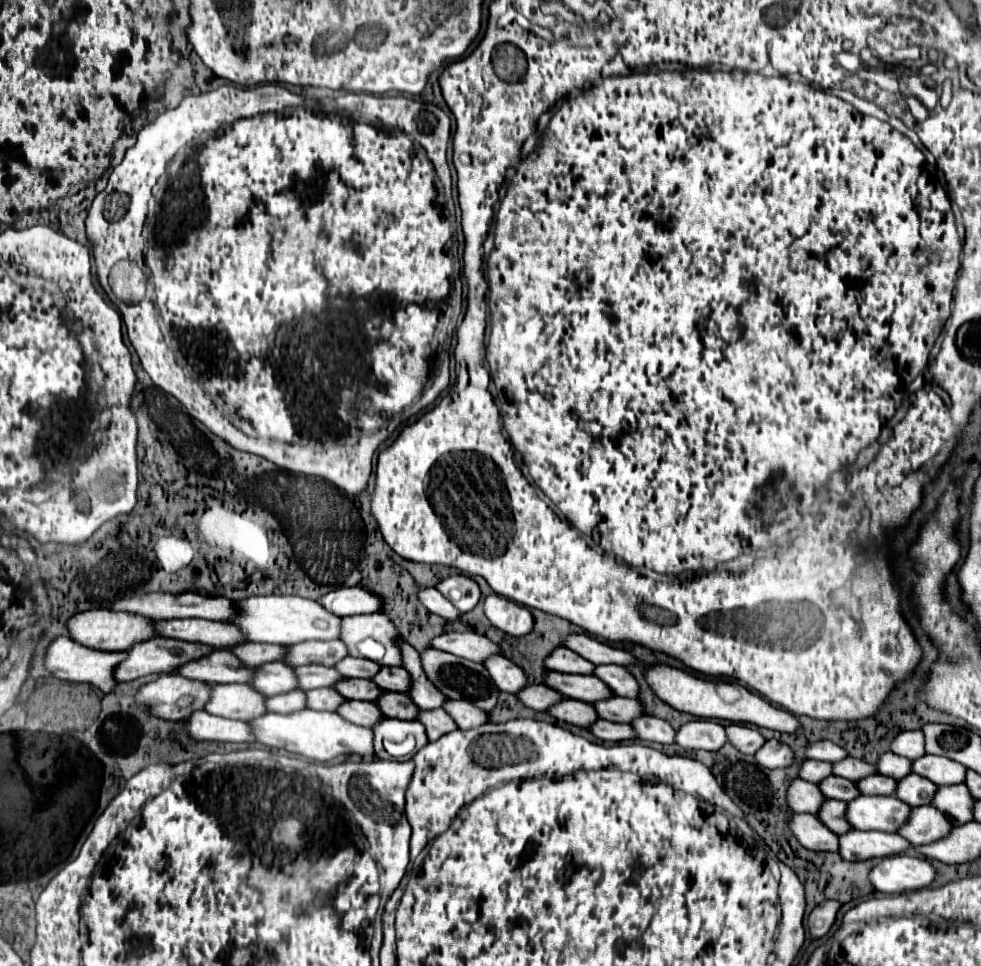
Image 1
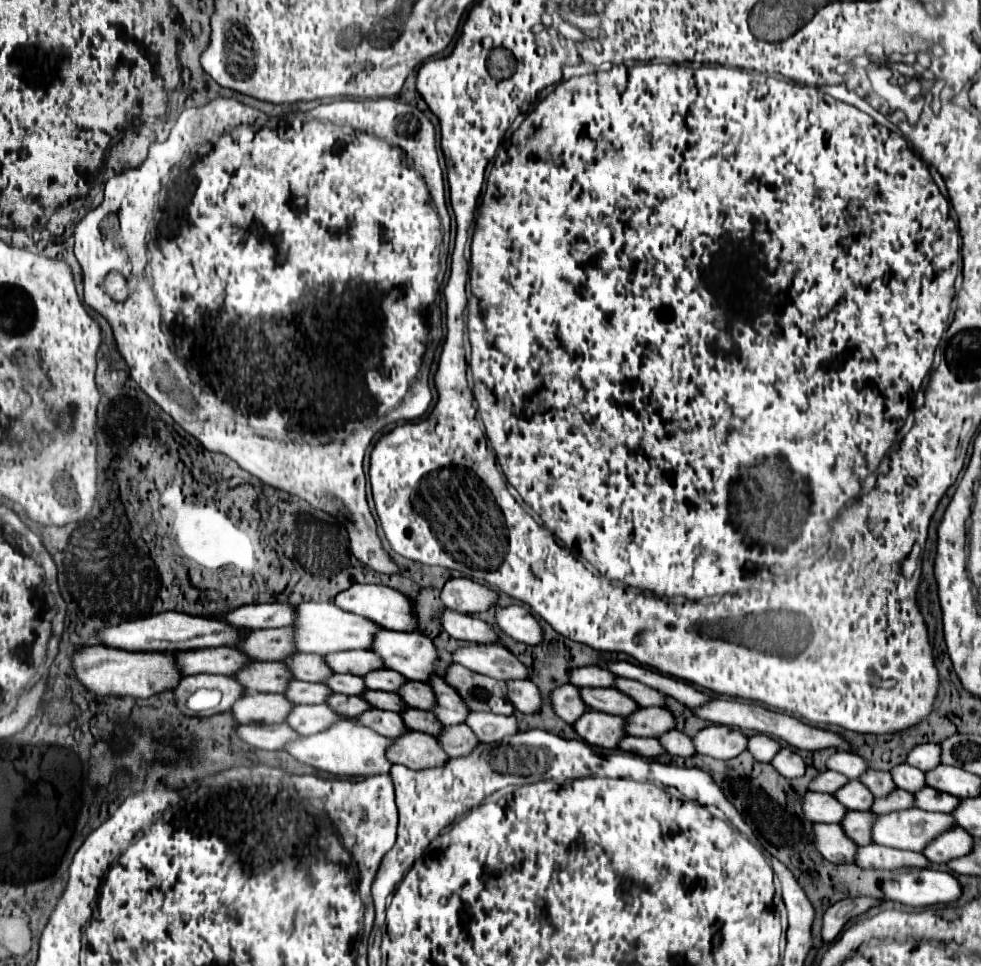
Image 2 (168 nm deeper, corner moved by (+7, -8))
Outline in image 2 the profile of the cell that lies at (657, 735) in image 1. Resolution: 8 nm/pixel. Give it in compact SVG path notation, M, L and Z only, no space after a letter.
M669 730L661 736L657 736L657 740L667 754L673 754L673 756L693 756L695 754L691 738L679 730Z

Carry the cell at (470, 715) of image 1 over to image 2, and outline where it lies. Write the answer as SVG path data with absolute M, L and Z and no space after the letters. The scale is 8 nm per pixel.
M471 712L465 724L473 730L479 742L499 742L517 732L515 716L497 716L493 712Z

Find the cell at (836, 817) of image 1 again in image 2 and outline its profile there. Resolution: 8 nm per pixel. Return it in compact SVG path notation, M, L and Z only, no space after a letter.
M847 812L839 826L845 830L845 836L851 838L857 846L865 846L871 844L871 822L873 812Z

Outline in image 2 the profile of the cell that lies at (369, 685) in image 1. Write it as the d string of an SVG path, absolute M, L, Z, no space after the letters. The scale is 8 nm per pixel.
M367 690L365 700L369 704L373 704L373 708L381 708L381 710L395 710L401 712L407 708L405 702L401 702L401 698L395 692L375 692L375 690Z

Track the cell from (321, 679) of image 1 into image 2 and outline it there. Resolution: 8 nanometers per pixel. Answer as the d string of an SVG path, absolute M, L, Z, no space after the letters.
M333 674L327 680L323 680L321 684L329 686L333 692L341 692L341 694L361 694L361 692L365 692L363 680L355 674Z

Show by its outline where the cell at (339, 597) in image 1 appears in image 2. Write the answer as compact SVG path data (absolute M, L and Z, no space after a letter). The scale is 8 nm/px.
M353 584L349 590L339 592L333 604L341 610L349 610L351 614L369 618L387 630L417 630L417 620L409 612L409 598L387 586Z

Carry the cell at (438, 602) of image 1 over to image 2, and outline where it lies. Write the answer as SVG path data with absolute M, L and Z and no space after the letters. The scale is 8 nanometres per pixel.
M447 608L439 610L439 622L441 622L443 630L457 640L477 642L477 644L493 644L497 638L497 632L493 630L493 626L485 624L483 620L479 620L475 616L459 614L459 612L453 612Z

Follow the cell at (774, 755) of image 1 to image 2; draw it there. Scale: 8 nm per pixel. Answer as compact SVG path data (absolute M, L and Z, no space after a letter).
M783 746L779 750L779 754L771 760L771 766L785 778L797 778L805 774L803 758L797 752L793 752L789 746Z

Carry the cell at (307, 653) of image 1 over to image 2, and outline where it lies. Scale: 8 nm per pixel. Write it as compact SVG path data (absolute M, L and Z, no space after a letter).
M369 650L333 652L333 654L325 656L325 664L333 672L349 672L349 674L357 674L357 676L363 676L363 674L367 674L371 670L383 668L381 660Z

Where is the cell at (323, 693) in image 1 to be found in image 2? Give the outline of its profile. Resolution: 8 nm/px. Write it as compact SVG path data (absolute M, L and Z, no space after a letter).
M333 694L329 702L325 702L333 712L345 716L345 718L355 718L361 712L369 710L371 706L361 698L361 696L345 696L345 694Z

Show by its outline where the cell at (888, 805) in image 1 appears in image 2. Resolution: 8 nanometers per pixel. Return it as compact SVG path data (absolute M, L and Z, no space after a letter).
M907 808L889 814L877 814L871 826L871 838L881 846L921 852L929 840L953 824L955 822L949 814Z

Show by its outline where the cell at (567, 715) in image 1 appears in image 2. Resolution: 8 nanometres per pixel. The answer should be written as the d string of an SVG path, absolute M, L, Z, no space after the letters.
M587 710L577 722L573 722L573 728L591 746L617 748L617 742L625 736L623 724L625 720L621 716Z

